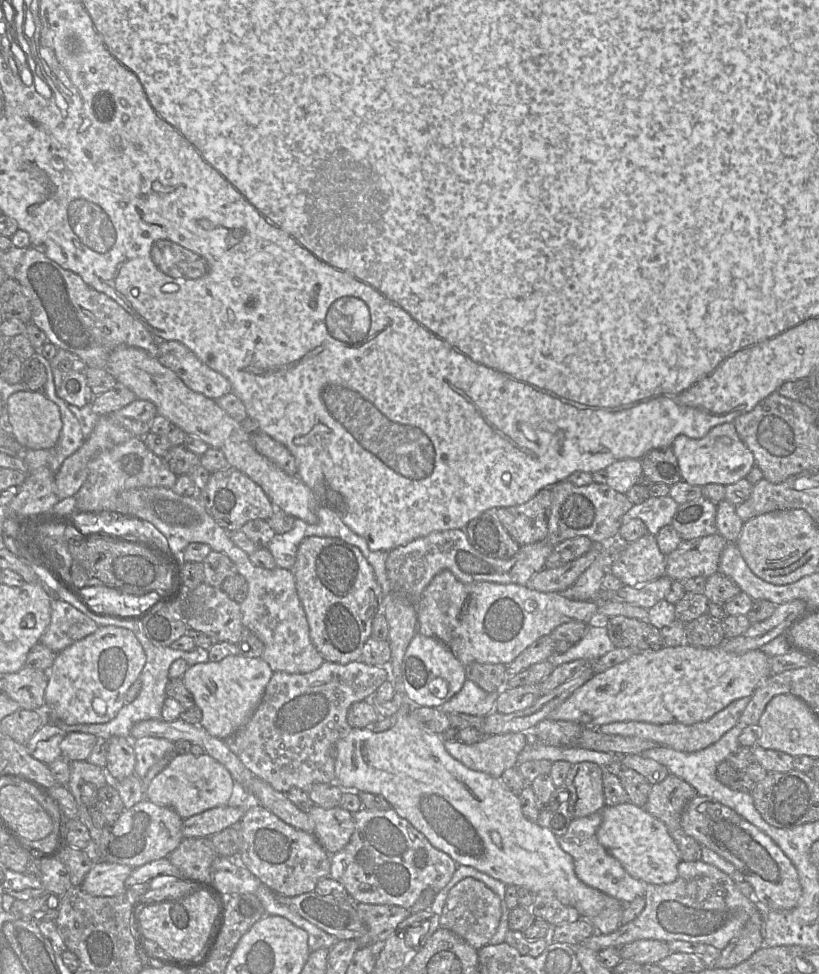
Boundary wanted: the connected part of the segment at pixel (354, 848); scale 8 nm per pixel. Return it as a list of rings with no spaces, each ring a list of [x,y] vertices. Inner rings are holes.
[[[390,807],[353,813],[355,828],[349,843],[330,856],[329,877],[341,883],[355,903],[411,908],[426,889],[439,892],[452,878],[458,864],[436,849],[428,839]]]

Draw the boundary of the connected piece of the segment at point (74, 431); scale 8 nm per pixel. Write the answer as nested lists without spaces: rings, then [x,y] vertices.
[[[39,352],[36,353],[35,358],[45,367],[47,375],[46,385],[42,392],[58,406],[61,415],[62,429],[57,444],[52,448],[51,461],[48,463],[49,469],[56,474],[65,459],[76,452],[85,440],[77,418],[69,410],[68,404],[56,394],[50,361]]]

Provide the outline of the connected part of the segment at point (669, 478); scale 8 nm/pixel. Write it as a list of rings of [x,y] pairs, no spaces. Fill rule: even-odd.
[[[671,446],[654,449],[640,460],[643,474],[653,483],[671,486],[682,479],[678,461]]]

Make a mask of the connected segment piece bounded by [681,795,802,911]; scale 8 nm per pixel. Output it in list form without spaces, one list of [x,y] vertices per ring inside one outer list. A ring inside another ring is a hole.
[[[696,795],[681,814],[684,832],[730,862],[754,890],[754,899],[768,910],[786,911],[798,905],[802,895],[797,870],[779,846],[764,832],[729,807]]]

